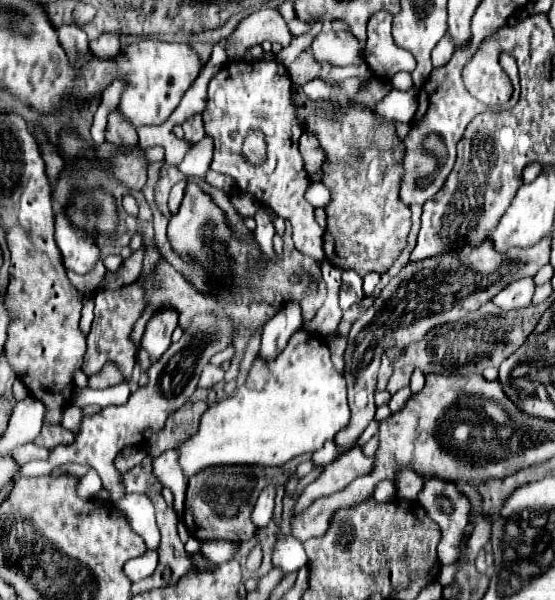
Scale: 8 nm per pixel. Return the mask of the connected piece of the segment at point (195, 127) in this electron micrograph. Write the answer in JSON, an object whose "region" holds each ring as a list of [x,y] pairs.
{"region":[[[200,114],[188,118],[188,122],[182,124],[182,130],[184,130],[184,140],[190,142],[190,144],[196,144],[204,138],[204,130],[202,130],[202,120],[200,120]]]}

